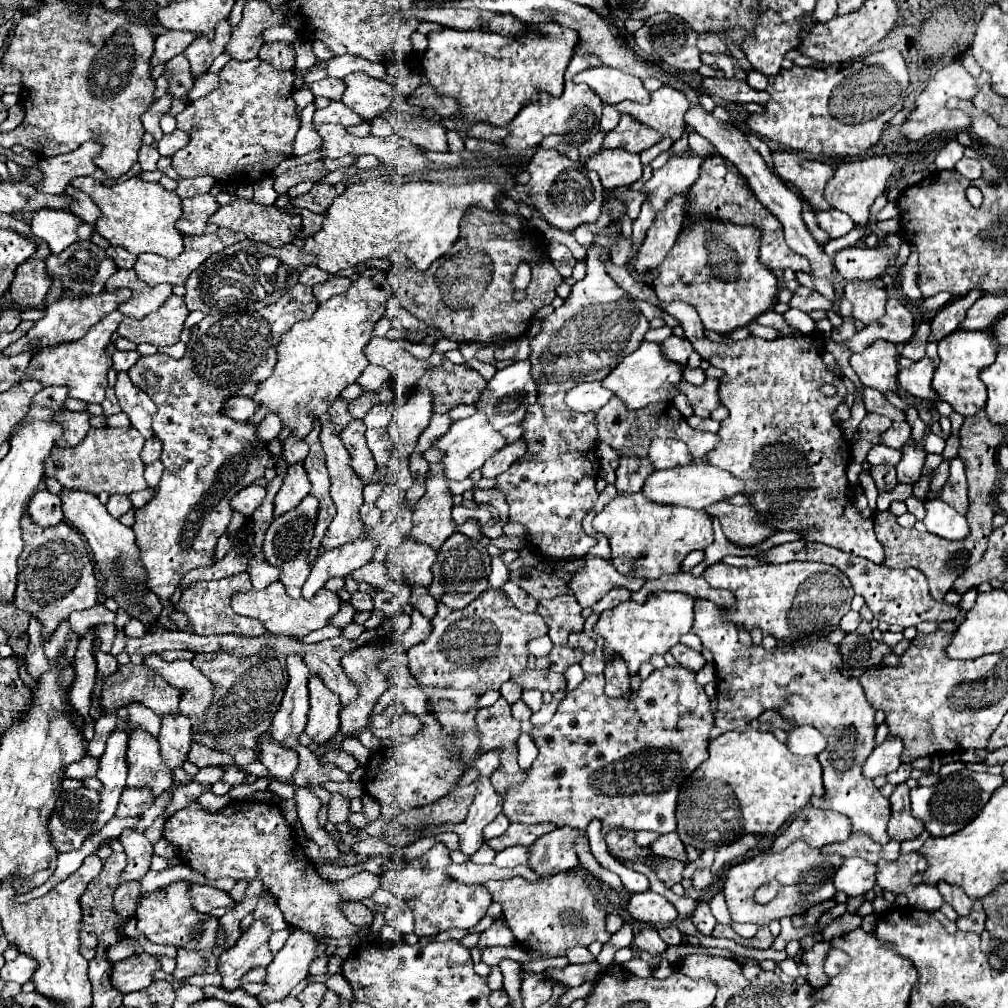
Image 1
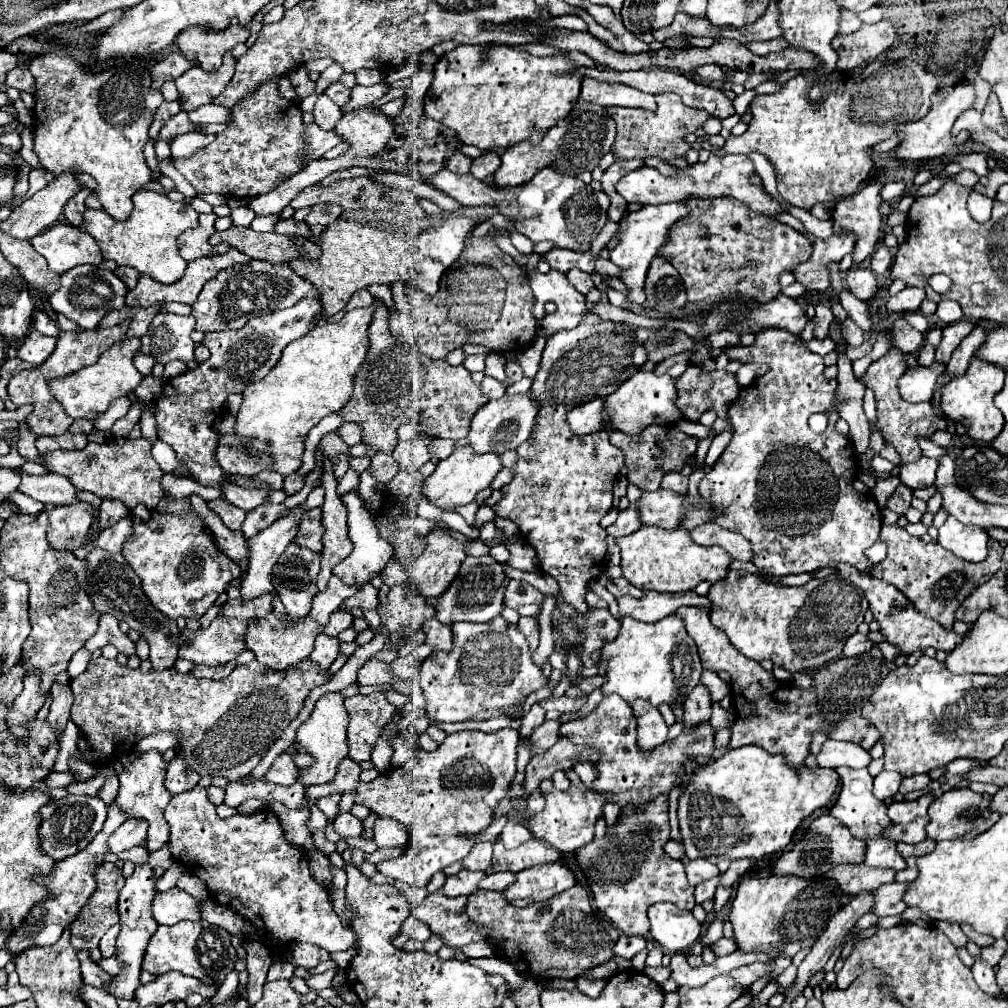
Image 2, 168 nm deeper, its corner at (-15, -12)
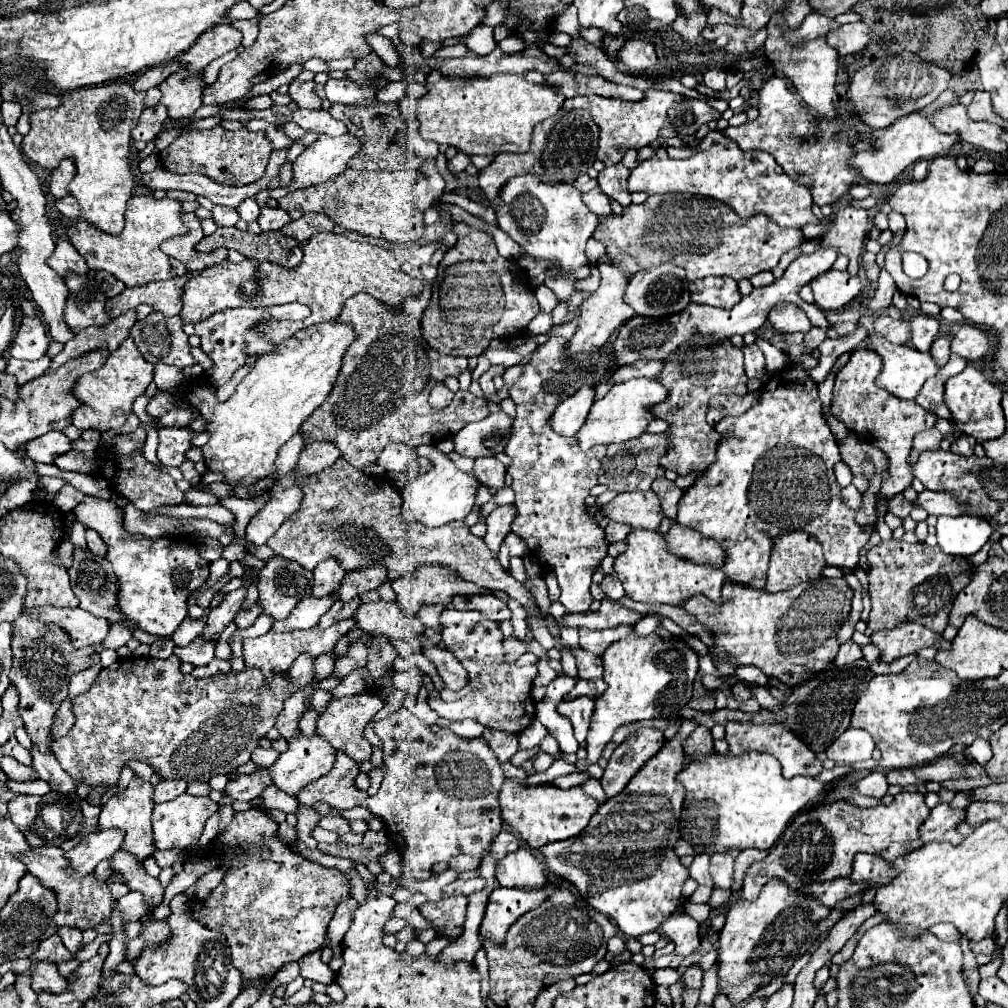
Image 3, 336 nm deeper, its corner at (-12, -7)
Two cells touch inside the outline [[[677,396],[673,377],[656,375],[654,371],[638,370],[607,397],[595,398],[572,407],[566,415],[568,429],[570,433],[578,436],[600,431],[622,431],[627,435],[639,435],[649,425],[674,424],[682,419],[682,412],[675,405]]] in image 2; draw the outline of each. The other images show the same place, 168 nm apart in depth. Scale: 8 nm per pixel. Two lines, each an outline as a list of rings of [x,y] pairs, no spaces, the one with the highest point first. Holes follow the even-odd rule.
[[[638,370],[633,377],[619,384],[617,390],[604,398],[605,418],[601,431],[622,431],[639,435],[649,425],[674,424],[682,419],[682,412],[675,405],[678,392],[673,377],[656,375],[654,371]]]
[[[595,398],[572,407],[566,415],[570,433],[578,436],[600,432],[604,418],[604,398]]]

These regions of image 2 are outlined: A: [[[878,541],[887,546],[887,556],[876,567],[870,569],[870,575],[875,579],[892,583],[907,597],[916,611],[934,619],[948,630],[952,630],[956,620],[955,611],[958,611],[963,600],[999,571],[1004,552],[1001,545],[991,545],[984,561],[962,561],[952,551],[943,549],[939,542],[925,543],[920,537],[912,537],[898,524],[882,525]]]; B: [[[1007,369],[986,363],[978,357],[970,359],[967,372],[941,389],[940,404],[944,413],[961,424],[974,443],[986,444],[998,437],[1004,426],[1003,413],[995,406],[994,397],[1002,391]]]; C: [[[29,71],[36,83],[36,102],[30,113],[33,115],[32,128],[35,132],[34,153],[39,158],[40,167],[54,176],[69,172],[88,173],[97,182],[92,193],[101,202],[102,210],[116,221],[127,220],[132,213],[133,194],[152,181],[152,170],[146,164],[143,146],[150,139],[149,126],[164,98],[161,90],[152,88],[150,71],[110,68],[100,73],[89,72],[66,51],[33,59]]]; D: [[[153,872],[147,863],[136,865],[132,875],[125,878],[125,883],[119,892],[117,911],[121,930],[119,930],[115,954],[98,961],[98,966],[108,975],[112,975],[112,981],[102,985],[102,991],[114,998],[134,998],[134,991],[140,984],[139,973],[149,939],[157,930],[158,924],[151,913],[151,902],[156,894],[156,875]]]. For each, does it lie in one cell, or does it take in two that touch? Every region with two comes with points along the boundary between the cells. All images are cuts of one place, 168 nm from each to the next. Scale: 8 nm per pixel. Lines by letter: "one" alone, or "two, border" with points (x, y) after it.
A: one
B: one
C: one
D: two, border (114, 954), (122, 967), (112, 977)

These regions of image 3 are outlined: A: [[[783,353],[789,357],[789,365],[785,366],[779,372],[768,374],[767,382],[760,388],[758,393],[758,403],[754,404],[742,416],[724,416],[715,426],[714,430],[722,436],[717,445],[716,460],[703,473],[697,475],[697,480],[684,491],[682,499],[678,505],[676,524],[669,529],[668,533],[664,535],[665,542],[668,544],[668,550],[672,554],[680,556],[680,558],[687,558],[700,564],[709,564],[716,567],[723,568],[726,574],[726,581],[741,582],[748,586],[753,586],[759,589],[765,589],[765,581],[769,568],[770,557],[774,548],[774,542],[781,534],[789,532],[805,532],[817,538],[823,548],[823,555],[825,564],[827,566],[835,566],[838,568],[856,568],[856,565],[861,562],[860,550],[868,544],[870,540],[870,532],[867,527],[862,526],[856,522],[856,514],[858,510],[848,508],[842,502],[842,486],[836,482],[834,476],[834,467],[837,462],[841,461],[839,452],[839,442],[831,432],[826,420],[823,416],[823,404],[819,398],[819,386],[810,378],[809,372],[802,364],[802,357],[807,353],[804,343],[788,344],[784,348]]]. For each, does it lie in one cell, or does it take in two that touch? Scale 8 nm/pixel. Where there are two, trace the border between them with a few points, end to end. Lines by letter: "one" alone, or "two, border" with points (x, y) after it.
A: two, border (677, 523), (688, 525), (705, 535), (713, 537), (723, 547), (726, 554), (723, 567)

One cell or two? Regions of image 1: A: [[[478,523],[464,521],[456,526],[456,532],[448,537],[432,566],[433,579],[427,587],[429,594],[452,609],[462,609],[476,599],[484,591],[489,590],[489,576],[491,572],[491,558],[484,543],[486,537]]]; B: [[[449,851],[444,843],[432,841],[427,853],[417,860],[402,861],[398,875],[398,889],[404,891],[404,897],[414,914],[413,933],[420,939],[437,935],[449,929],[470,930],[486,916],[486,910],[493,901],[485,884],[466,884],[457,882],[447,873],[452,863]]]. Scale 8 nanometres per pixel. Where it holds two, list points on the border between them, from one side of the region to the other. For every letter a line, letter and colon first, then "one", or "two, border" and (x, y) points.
A: two, border (456, 532), (462, 532), (471, 538), (483, 542)
B: one

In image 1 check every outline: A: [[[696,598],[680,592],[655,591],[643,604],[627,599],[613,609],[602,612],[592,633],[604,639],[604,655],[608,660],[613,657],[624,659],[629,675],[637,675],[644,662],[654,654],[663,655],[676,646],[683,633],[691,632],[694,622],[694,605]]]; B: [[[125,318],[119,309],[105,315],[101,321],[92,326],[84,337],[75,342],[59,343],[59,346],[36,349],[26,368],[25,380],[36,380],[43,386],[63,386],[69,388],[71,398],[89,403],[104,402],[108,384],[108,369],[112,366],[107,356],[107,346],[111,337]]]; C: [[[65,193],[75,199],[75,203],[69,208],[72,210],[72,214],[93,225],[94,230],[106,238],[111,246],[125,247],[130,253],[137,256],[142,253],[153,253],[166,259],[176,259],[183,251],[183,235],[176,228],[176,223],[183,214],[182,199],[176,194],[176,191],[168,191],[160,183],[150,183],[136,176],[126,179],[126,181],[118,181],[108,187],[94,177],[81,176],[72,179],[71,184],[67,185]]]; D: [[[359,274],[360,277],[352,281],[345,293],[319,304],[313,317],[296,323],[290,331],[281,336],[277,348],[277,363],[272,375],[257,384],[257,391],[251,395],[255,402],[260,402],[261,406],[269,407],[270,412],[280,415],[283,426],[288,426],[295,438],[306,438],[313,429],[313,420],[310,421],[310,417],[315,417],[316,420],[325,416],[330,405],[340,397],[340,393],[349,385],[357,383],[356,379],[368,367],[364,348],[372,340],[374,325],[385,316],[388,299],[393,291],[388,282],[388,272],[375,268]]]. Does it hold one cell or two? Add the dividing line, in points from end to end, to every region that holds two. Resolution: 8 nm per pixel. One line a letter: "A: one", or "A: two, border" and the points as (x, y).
A: one
B: one
C: two, border (70, 184), (82, 191), (99, 208), (100, 215), (95, 220), (95, 225)
D: one

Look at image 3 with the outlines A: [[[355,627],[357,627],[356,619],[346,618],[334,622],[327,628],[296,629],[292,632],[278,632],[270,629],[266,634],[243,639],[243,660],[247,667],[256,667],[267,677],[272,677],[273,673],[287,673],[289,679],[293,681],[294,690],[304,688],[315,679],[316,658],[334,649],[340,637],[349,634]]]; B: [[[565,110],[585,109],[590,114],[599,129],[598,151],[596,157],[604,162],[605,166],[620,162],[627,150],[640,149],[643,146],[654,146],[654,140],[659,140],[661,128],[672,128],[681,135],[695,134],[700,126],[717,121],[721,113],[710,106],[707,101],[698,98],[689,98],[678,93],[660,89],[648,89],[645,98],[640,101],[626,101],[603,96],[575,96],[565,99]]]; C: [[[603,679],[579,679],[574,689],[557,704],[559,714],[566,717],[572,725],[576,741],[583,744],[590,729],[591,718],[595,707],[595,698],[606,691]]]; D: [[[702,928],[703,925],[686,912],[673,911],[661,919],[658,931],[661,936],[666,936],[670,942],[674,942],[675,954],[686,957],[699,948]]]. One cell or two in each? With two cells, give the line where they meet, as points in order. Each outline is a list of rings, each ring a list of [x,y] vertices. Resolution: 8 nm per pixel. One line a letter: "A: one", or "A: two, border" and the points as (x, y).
A: two, border (315, 658), (307, 651), (304, 651), (291, 664), (287, 672)
B: one
C: two, border (565, 699), (573, 698), (577, 695), (587, 695), (594, 699)
D: one

